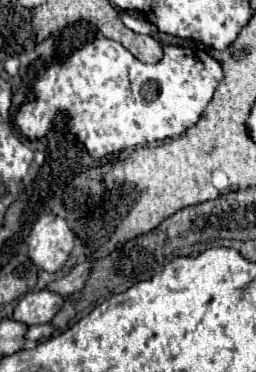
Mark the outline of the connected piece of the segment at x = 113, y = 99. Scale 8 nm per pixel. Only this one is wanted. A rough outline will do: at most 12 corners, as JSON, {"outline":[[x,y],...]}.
{"outline":[[98,37],[34,81],[16,113],[58,111],[92,157],[182,135],[222,69],[164,45],[156,65]]}

